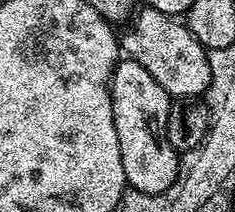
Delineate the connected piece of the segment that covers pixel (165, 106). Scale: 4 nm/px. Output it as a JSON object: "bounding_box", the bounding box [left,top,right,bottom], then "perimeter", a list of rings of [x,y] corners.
{"bounding_box":[110,57,180,194],"perimeter":[[[123,57],[114,65],[114,75],[110,78],[110,99],[112,99],[112,116],[116,124],[116,140],[120,140],[120,160],[124,164],[124,176],[129,189],[139,190],[145,194],[159,194],[164,192],[178,181],[178,163],[180,161],[179,151],[174,150],[168,140],[168,116],[172,99],[152,75],[136,64],[136,60]]]}

